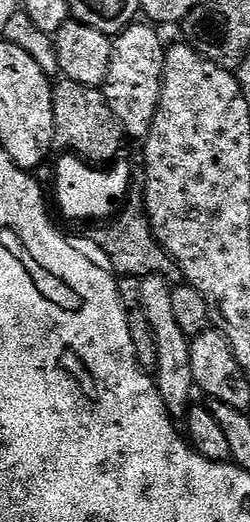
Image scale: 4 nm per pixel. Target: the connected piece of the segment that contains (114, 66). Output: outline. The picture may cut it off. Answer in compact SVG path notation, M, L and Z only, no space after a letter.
M135 21L113 36L112 61L108 65L108 77L100 90L106 96L108 109L116 113L123 132L138 141L145 140L152 129L162 96L162 74L166 60L167 44L158 36L159 28L146 21Z

